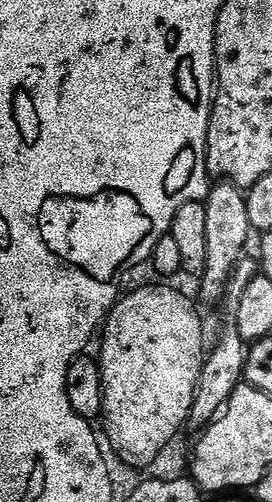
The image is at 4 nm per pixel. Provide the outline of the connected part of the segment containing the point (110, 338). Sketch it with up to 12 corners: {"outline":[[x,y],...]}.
{"outline":[[126,292],[101,328],[101,420],[147,469],[188,426],[198,309]]}

